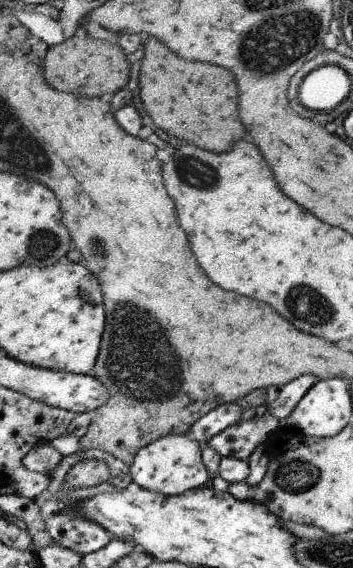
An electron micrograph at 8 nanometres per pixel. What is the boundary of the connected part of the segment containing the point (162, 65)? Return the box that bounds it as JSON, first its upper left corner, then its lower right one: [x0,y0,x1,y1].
[140,37,244,151]

